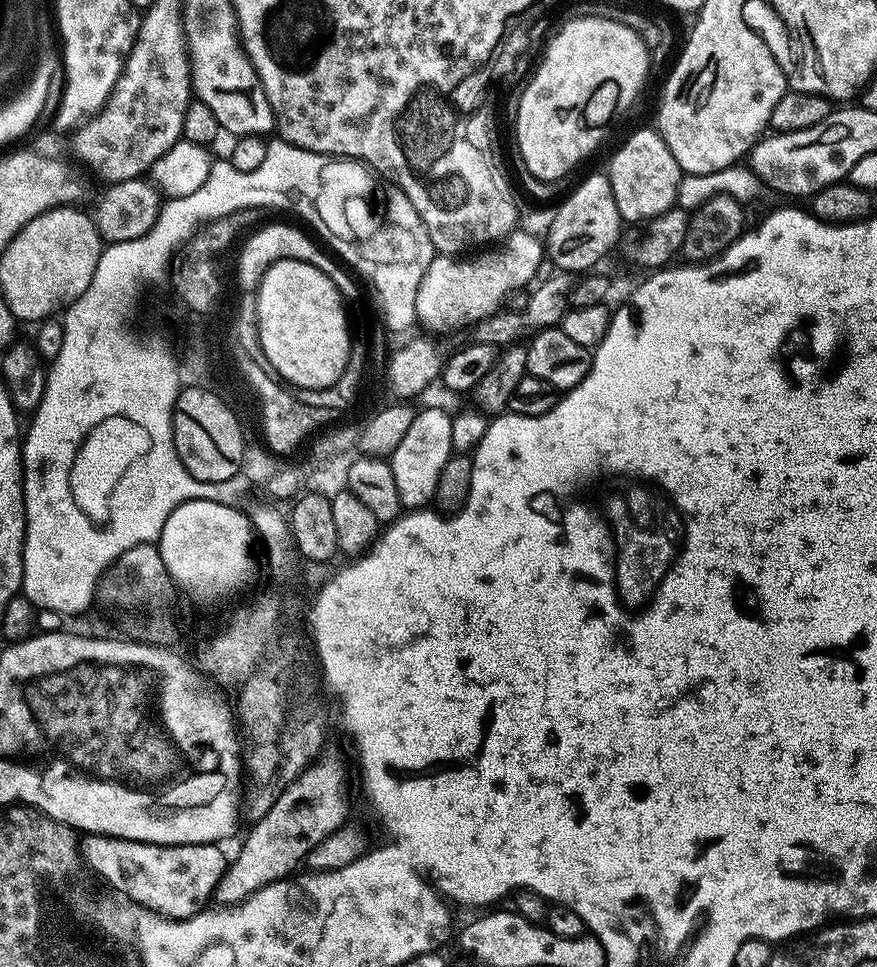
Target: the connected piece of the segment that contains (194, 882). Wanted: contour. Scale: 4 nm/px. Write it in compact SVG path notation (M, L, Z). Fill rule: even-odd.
M88 834L80 841L80 855L108 888L116 888L149 912L169 920L188 920L213 899L213 892L226 871L224 852L215 844L147 844L141 840L123 840L117 836Z

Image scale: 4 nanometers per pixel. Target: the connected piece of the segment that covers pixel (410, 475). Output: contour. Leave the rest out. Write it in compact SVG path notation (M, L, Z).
M420 408L410 430L406 430L398 450L394 450L390 463L394 470L394 486L398 486L398 498L401 505L408 510L424 510L433 503L435 488L442 468L454 455L450 442L452 416L440 408Z

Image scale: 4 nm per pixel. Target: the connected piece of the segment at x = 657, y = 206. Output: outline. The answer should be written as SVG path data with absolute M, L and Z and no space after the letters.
M640 128L633 136L626 137L624 145L613 154L606 167L608 181L614 190L614 202L618 202L618 214L624 222L652 220L677 207L676 195L682 177L680 167L659 131L649 128Z

